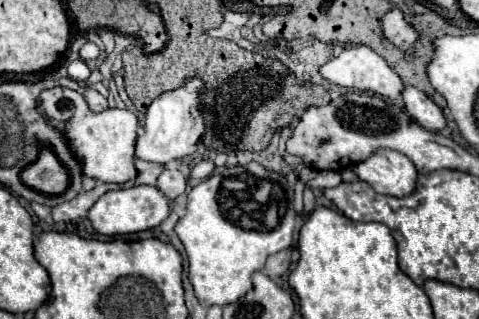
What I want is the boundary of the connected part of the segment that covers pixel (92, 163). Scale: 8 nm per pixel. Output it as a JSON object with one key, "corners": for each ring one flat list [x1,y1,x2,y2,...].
{"corners":[[54,86,40,94,40,108,50,120,64,124,64,140,76,160,82,164,82,174,102,182,124,184,136,176,134,168,134,142,136,142,136,114,130,110,108,108,104,112,92,112,84,96,76,90]]}

